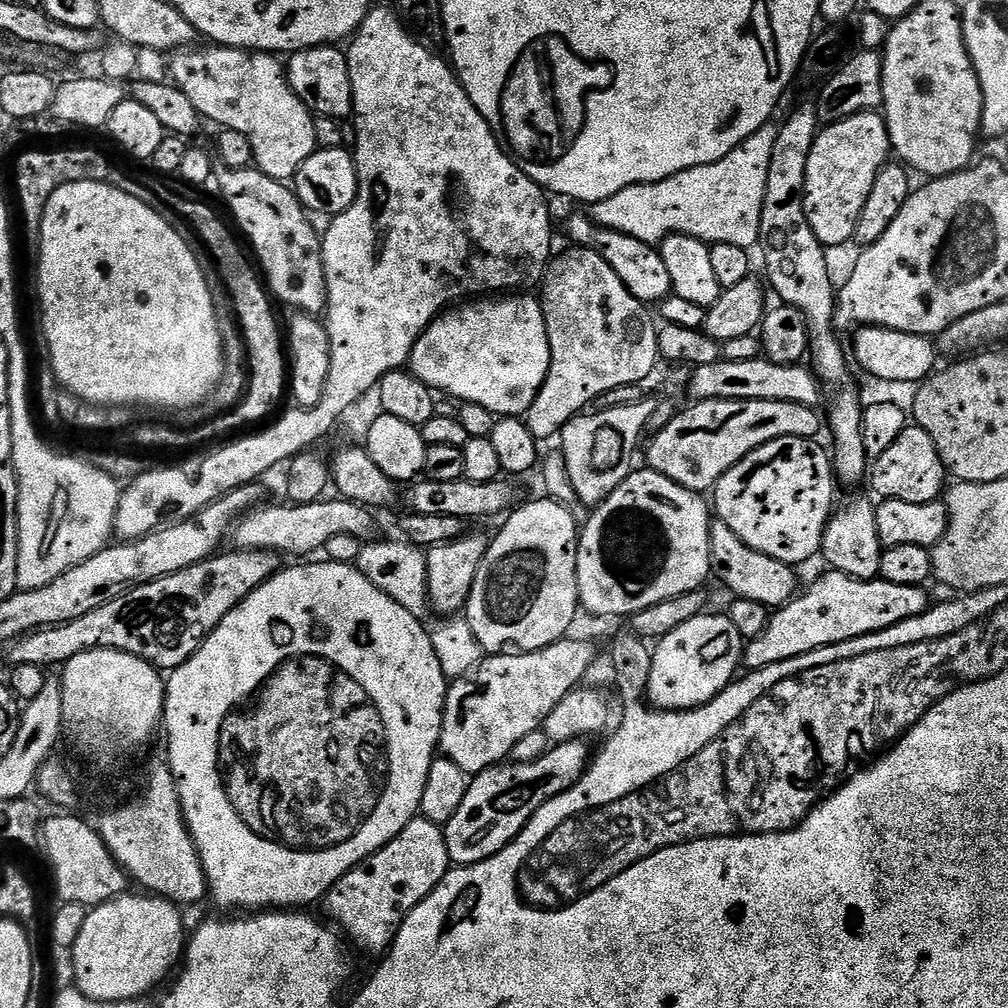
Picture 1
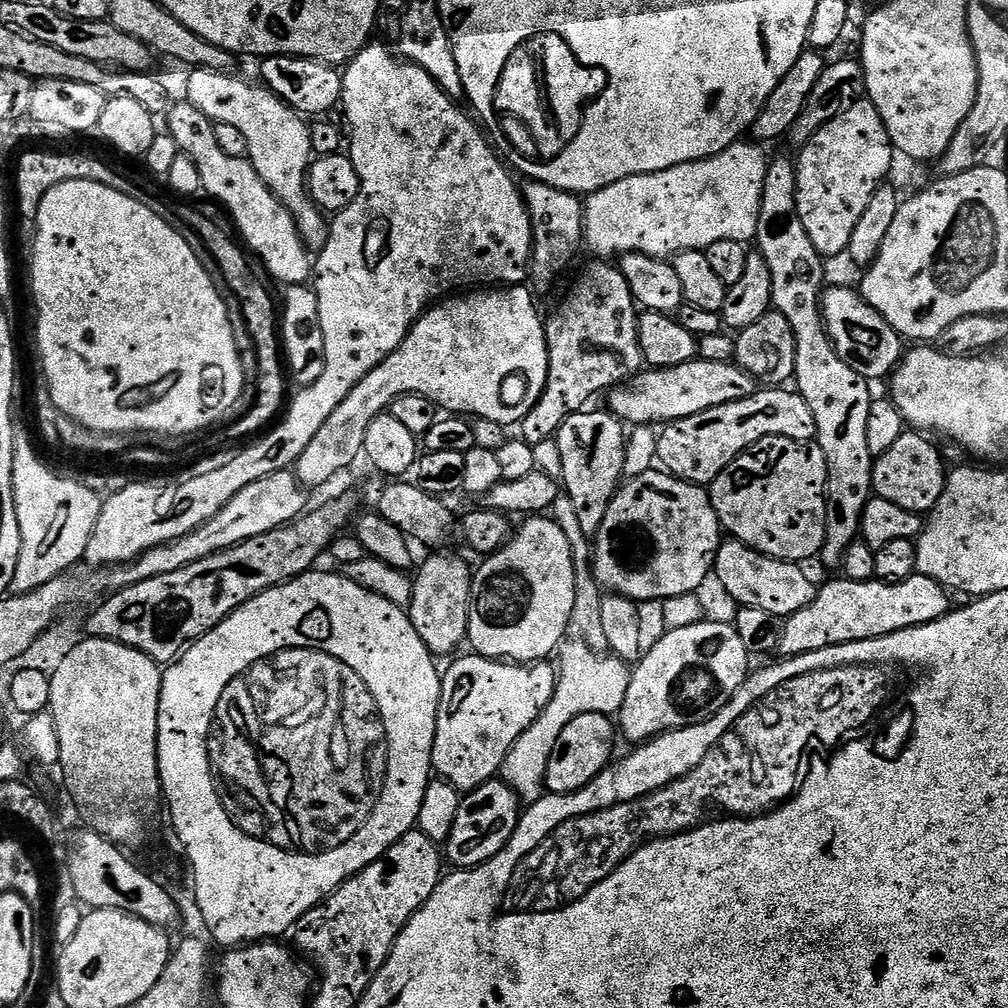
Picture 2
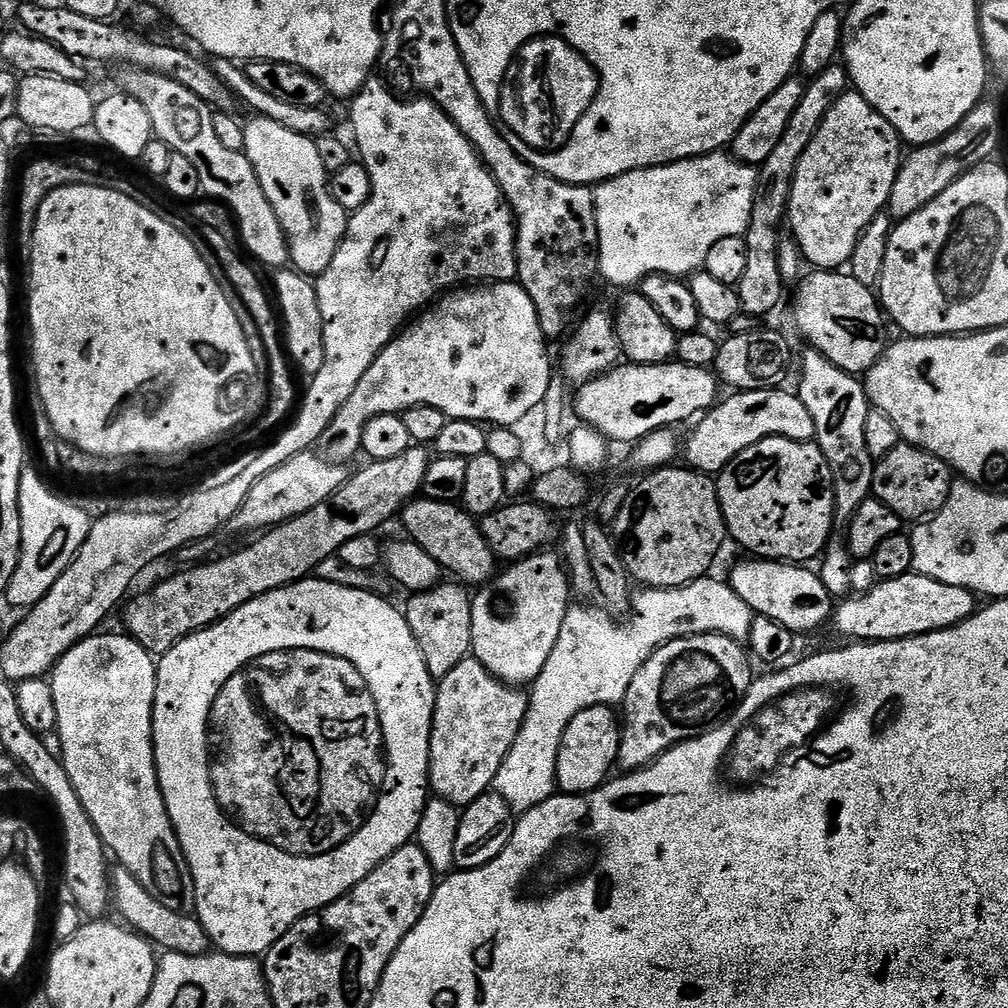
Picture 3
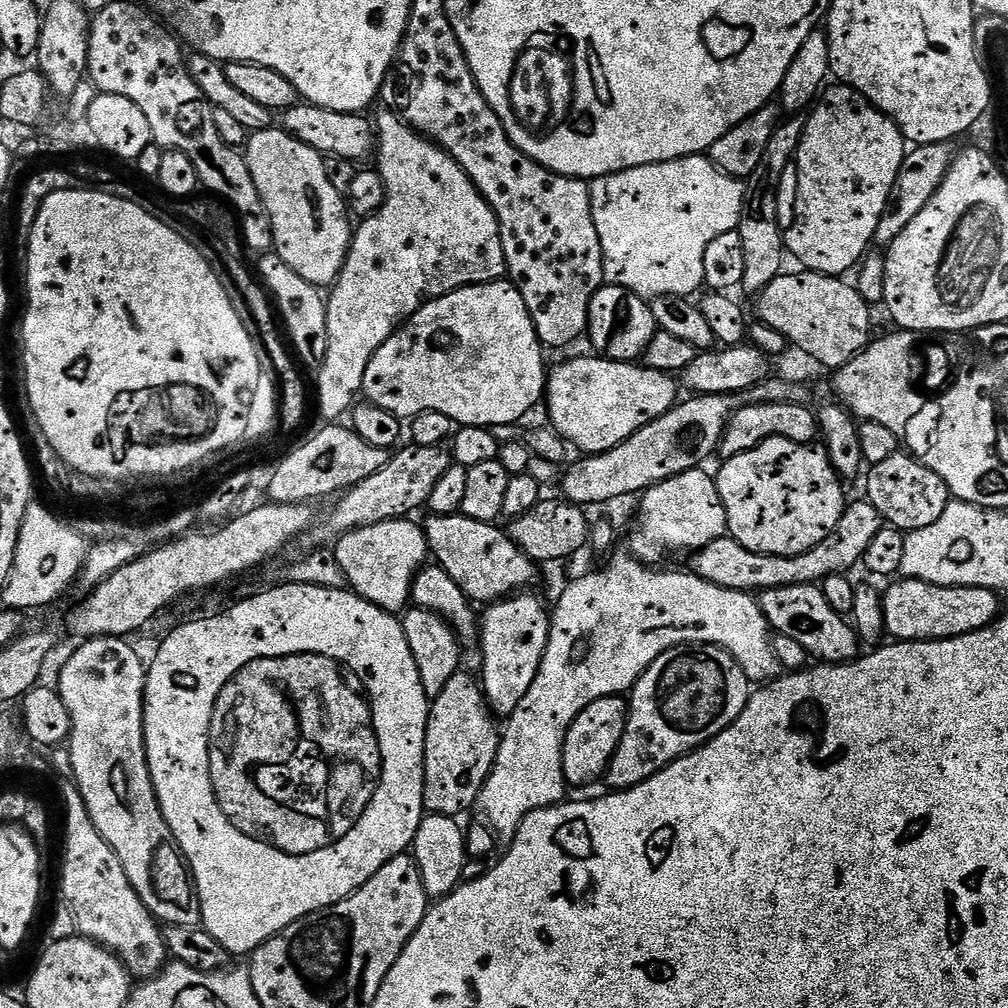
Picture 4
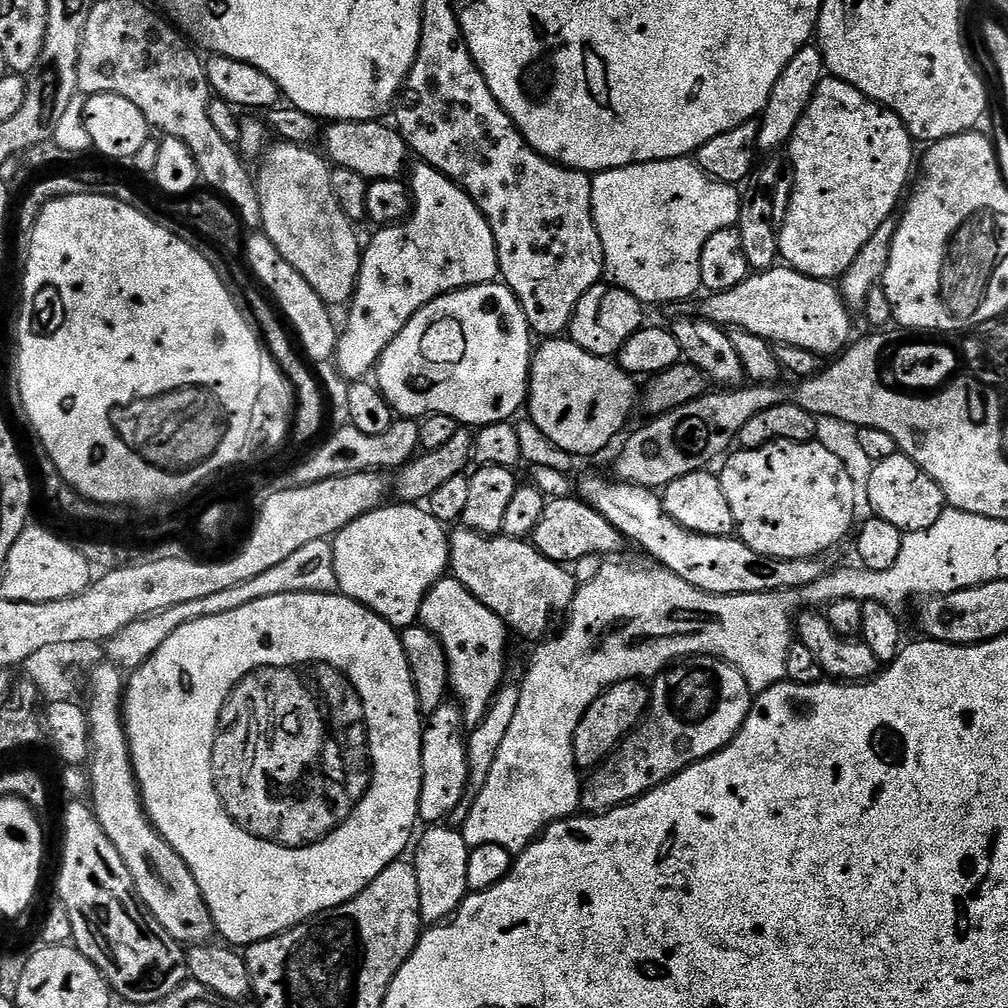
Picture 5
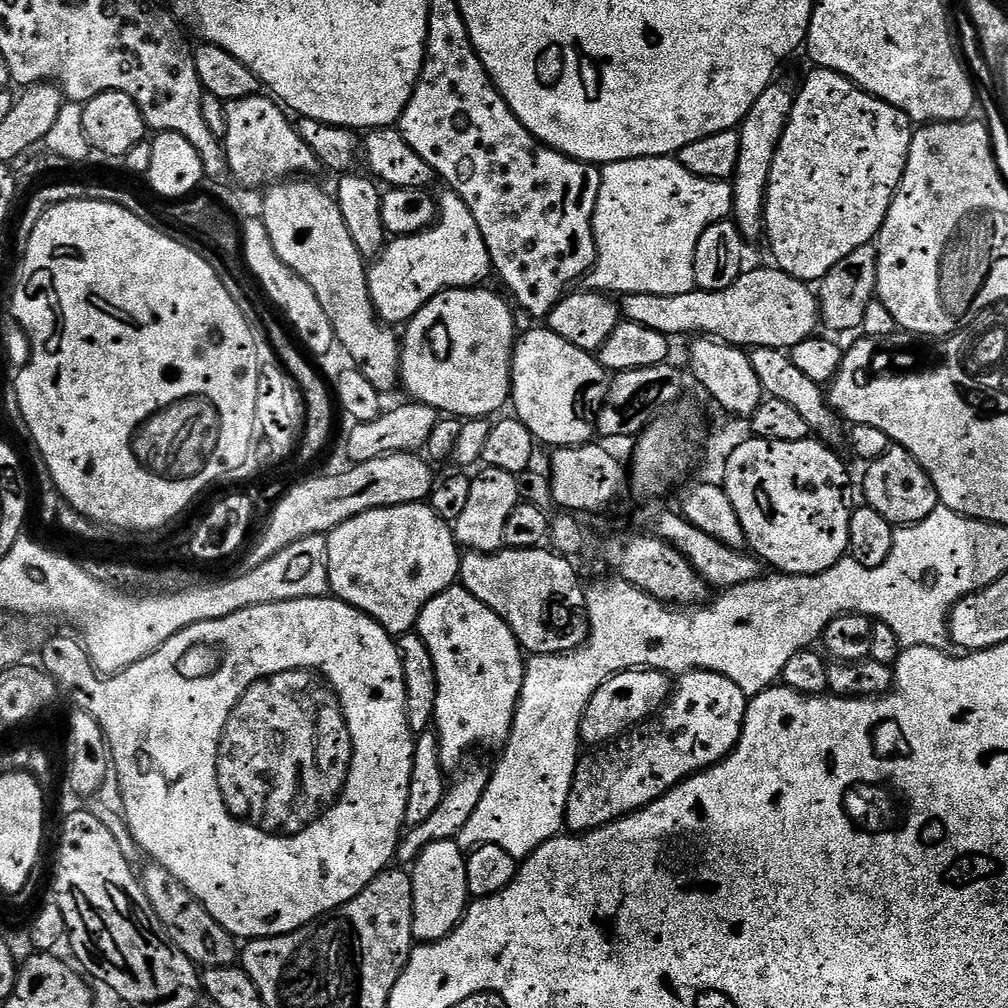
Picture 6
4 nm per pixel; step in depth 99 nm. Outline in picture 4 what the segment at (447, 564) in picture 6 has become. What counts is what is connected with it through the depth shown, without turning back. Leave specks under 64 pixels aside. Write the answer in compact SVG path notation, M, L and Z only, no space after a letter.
M405 518L356 528L334 544L334 563L342 566L342 574L346 574L348 579L348 588L363 600L393 614L403 613L409 607L416 575L430 560L428 539L423 527L412 522Z

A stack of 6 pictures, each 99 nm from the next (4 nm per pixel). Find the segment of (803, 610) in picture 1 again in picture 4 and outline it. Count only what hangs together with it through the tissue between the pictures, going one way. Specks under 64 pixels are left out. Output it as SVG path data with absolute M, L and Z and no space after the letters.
M897 579L883 593L884 630L893 641L949 640L990 626L1001 615L1001 597L988 588L943 588L930 582Z

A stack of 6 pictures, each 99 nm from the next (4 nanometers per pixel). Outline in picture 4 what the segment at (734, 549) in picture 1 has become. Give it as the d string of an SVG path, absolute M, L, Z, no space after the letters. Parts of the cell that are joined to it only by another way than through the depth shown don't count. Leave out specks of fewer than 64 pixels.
M819 585L771 588L759 597L759 602L771 629L800 642L813 659L831 664L845 664L859 657L859 635L853 625L830 606Z

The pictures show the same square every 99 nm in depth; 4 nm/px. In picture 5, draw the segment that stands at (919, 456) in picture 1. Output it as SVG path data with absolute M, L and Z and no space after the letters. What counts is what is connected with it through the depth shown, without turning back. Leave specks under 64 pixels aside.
M897 454L885 460L875 461L868 476L868 504L875 515L886 522L898 526L907 534L926 530L938 522L946 507L944 492L916 463L908 456Z

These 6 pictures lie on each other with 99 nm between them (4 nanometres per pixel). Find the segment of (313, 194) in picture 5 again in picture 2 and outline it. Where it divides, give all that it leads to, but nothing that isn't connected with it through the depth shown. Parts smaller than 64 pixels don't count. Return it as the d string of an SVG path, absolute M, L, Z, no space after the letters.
M197 68L191 75L187 103L202 110L215 125L238 126L238 130L242 130L248 147L247 159L251 160L262 182L266 182L269 190L287 206L305 245L312 250L323 248L330 224L308 195L308 169L314 157L305 117L277 98L269 88L240 80L239 75L227 76L205 68Z

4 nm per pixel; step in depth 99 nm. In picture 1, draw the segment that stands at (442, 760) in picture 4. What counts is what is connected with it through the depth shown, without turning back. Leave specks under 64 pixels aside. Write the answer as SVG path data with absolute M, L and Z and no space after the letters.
M565 638L533 652L515 654L488 654L468 673L453 679L448 686L444 703L444 717L440 731L439 751L443 759L454 762L466 774L485 772L511 757L514 746L526 738L526 734L541 731L544 719L552 713L571 692L585 683L584 675L596 660L596 648L588 640Z

